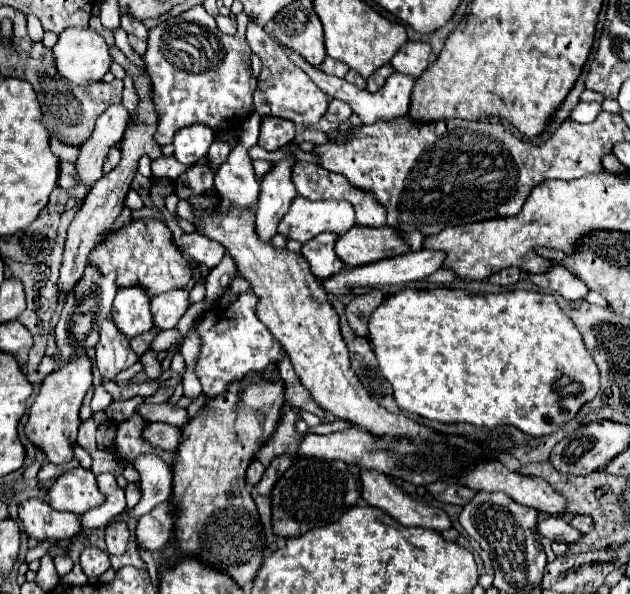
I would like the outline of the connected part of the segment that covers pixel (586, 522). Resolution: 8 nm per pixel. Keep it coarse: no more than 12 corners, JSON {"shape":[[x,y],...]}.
{"shape":[[575,516],[571,526],[581,534],[593,530],[591,516]]}

